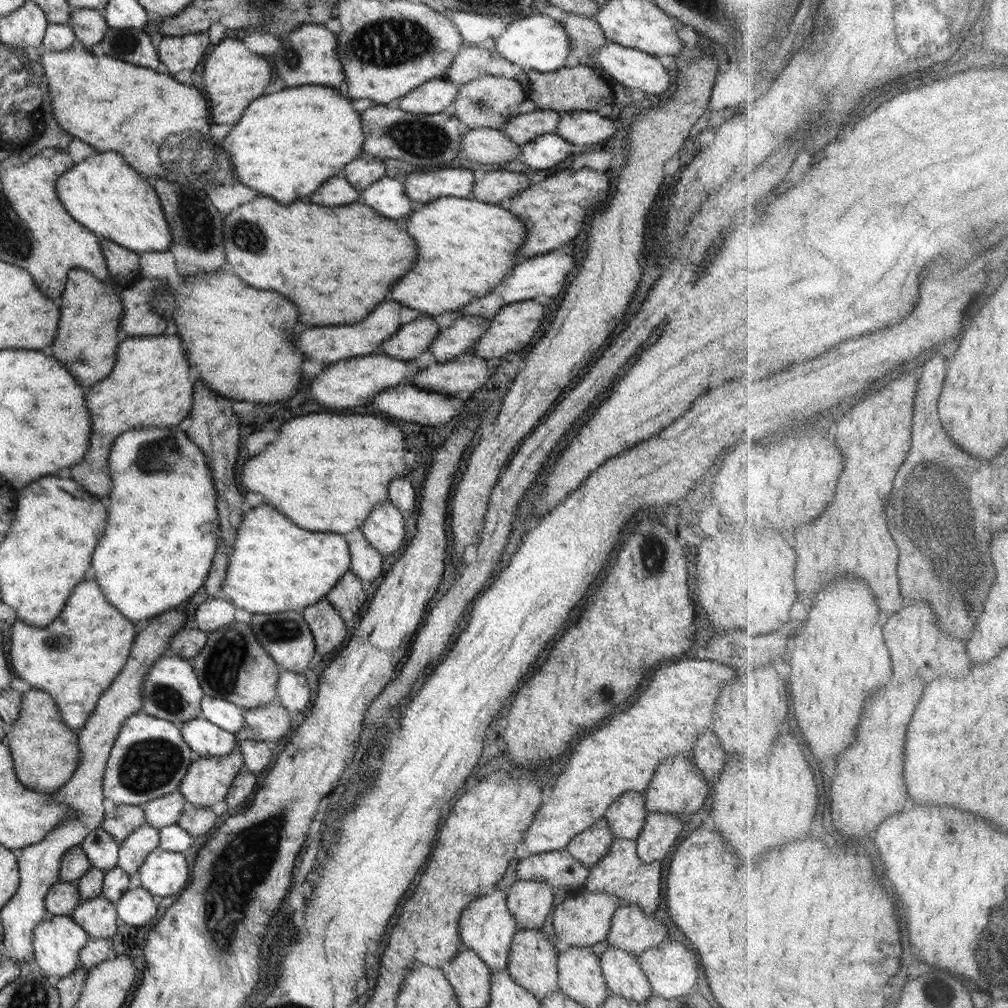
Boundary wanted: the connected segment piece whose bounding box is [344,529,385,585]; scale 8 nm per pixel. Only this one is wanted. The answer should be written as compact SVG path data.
M361 529L347 532L344 538L350 550L350 570L358 575L366 585L370 584L376 577L381 576L385 557L370 545Z

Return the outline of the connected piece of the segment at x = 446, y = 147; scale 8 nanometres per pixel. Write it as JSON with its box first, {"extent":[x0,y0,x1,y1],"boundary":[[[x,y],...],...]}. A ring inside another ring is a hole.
{"extent":[362,106,468,172],"boundary":[[[372,106],[362,112],[362,128],[364,128],[363,152],[379,159],[398,158],[410,164],[416,164],[418,170],[424,172],[442,169],[458,152],[462,133],[468,127],[456,116],[447,112],[440,114],[412,114],[398,108]],[[444,164],[444,166],[442,166]]]}

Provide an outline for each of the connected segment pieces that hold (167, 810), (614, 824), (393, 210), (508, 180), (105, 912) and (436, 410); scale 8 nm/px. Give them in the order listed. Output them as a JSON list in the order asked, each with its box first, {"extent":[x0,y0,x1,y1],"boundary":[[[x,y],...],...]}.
[{"extent":[142,791,189,829],"boundary":[[[179,791],[149,800],[142,805],[149,826],[160,829],[176,824],[187,810],[189,802]]]},{"extent":[603,792,647,839],"boundary":[[[626,792],[608,807],[603,818],[608,821],[614,837],[637,839],[647,814],[643,793]]]},{"extent":[362,176,414,218],"boundary":[[[388,176],[362,190],[362,202],[386,218],[408,216],[414,204],[404,190],[404,182],[398,182],[398,178]]]},{"extent":[472,170,530,204],"boundary":[[[492,170],[474,183],[472,198],[486,204],[504,204],[530,185],[530,177],[508,170]]]},{"extent":[72,895,118,939],"boundary":[[[101,895],[93,899],[82,900],[73,910],[72,919],[92,938],[109,939],[118,930],[115,903]]]},{"extent":[370,382,464,426],"boundary":[[[404,382],[376,393],[370,405],[390,418],[426,426],[446,424],[464,408],[461,398],[422,390]]]}]

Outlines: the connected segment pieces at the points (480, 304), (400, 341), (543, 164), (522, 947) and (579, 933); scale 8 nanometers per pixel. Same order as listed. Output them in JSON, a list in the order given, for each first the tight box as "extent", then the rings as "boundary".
[{"extent":[458,252,576,320],"boundary":[[[552,252],[552,254],[544,254],[544,256],[536,256],[536,258],[519,258],[516,265],[510,270],[510,276],[506,276],[500,284],[496,285],[494,292],[488,292],[481,298],[476,298],[474,302],[470,302],[468,306],[458,309],[466,316],[480,316],[491,320],[498,313],[500,308],[507,304],[530,301],[539,296],[556,296],[562,287],[568,274],[572,274],[572,270],[576,266],[575,259],[568,254],[562,252]]]},{"extent":[380,314,439,361],"boundary":[[[421,314],[410,324],[404,324],[393,336],[382,342],[380,352],[392,358],[415,361],[430,348],[439,333],[439,326],[430,315]]]},{"extent":[520,133,573,170],"boundary":[[[554,133],[536,137],[534,140],[520,145],[520,162],[536,168],[536,170],[550,169],[556,164],[573,156],[573,144]]]},{"extent":[507,929,558,1002],"boundary":[[[540,929],[519,930],[512,938],[507,968],[512,979],[542,1002],[546,995],[558,990],[558,949]]]},{"extent":[552,890,624,947],"boundary":[[[575,890],[575,893],[554,908],[552,917],[554,932],[560,943],[566,943],[570,947],[594,946],[606,940],[614,912],[624,905],[624,900],[606,891]]]}]

